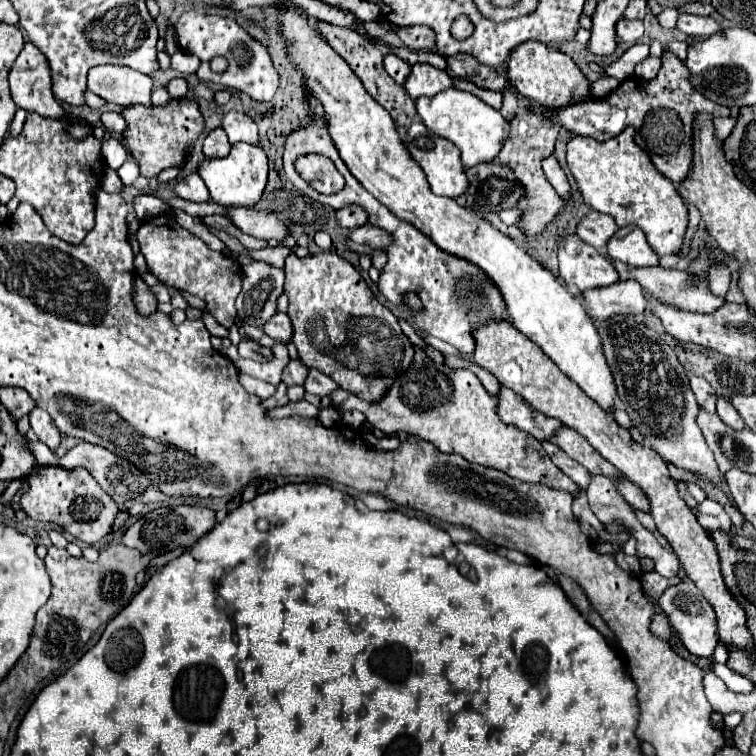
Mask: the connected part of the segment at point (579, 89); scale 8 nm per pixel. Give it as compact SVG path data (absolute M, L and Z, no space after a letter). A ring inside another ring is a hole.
M530 40L530 44L524 44L522 48L514 50L514 56L510 56L510 64L508 64L508 78L512 80L518 94L544 106L562 108L590 100L592 84L582 74L582 70L572 62L572 58L558 50L546 48L536 40Z

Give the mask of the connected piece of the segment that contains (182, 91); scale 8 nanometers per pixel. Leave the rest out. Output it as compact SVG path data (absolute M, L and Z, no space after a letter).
M182 77L174 78L174 80L170 80L167 85L167 91L171 98L184 98L188 91L189 86L186 80Z

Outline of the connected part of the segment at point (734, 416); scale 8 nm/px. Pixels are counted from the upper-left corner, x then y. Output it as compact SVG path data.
M718 398L718 402L716 402L716 412L718 412L720 420L722 420L726 426L730 426L732 430L744 430L744 428L746 428L744 420L738 416L738 412L734 410L734 406L730 406L730 402L728 402L726 398Z

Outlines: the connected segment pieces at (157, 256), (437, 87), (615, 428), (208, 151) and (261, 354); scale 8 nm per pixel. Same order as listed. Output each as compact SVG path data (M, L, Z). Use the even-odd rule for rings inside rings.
M160 214L156 218L142 222L142 226L136 232L136 240L140 244L140 252L146 258L150 274L154 274L166 286L202 298L208 306L208 312L224 328L232 326L236 318L234 300L242 288L242 270L240 266L236 266L232 258L226 258L222 252L210 250L200 238L190 234L186 228L178 226L170 214Z
M414 64L410 76L404 82L406 92L412 100L418 100L420 96L436 96L442 90L452 88L452 78L430 64Z
M492 318L486 324L480 324L478 328L474 328L474 340L476 340L474 362L478 366L492 372L502 386L520 394L538 412L542 412L550 418L558 418L562 424L580 432L608 462L612 462L624 474L624 478L628 478L632 484L636 484L648 496L650 514L658 526L658 532L662 536L666 536L666 540L674 548L676 556L680 558L680 564L686 570L686 576L702 590L702 594L712 604L712 608L718 616L720 642L724 646L740 646L740 648L752 650L754 644L752 644L752 636L744 624L744 620L746 620L744 610L738 606L738 602L724 588L726 584L720 574L716 544L706 534L706 530L698 524L694 512L680 498L676 482L672 480L662 456L658 456L652 448L636 444L630 438L630 434L616 424L614 416L610 416L608 412L602 412L602 408L598 408L598 404L594 404L592 398L588 398L570 378L566 378L558 370L558 366L554 362L550 362L548 356L534 342L530 342L522 332L518 332L508 320Z
M218 126L204 140L204 156L206 158L222 158L222 156L228 156L228 152L230 152L228 136L226 136L224 128Z
M246 338L240 340L238 354L242 358L250 358L250 360L268 360L268 348L262 348L254 340L246 340Z

